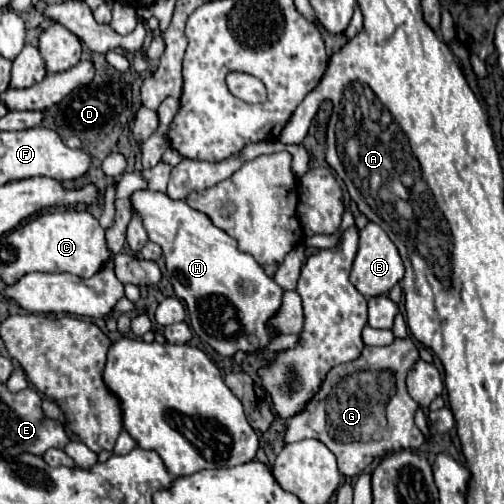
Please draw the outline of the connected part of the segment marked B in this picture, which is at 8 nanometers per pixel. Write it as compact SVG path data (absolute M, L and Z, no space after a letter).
M367 222L367 226L363 230L359 230L359 250L353 262L353 270L351 270L351 282L353 286L365 296L381 296L387 294L395 284L399 284L403 280L403 262L401 256L395 248L395 244L391 242L391 238L381 230L381 226Z

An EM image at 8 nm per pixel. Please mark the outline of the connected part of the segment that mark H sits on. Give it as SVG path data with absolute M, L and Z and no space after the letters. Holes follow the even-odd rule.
M137 190L131 194L131 210L143 220L143 226L149 234L149 240L159 244L163 250L163 258L167 264L167 274L175 288L175 294L187 304L191 328L197 336L213 346L221 356L233 356L237 350L251 352L265 346L271 336L267 334L267 320L279 310L283 290L271 280L261 266L253 260L251 254L237 250L237 240L231 238L227 232L217 228L207 214L193 210L185 200L173 200L165 192L151 192L151 190ZM227 322L235 322L237 334L229 334Z

